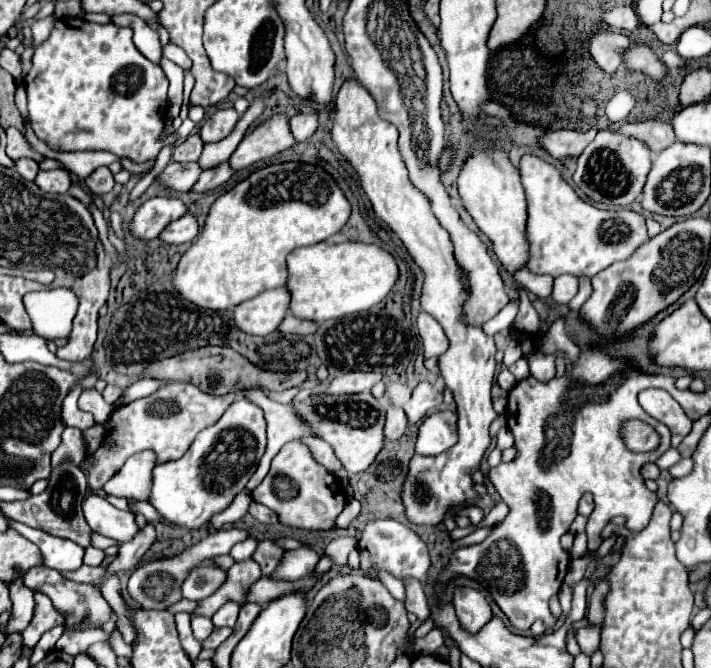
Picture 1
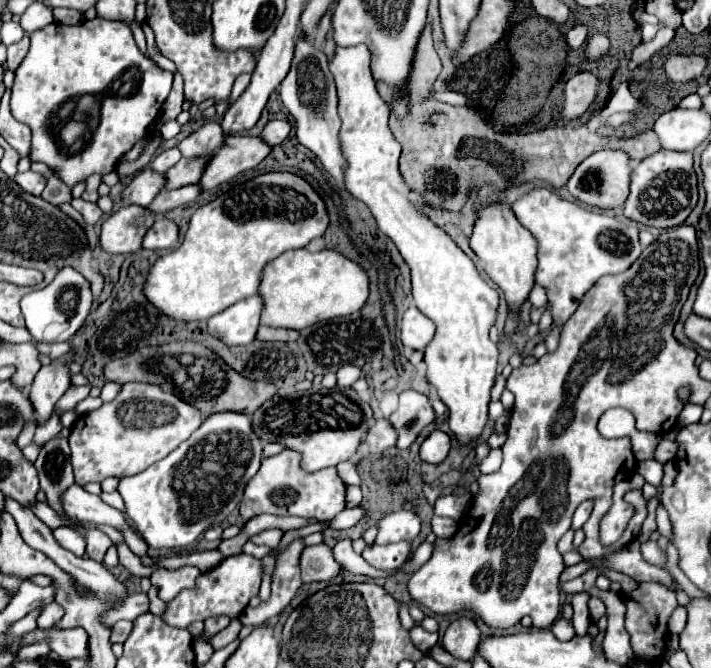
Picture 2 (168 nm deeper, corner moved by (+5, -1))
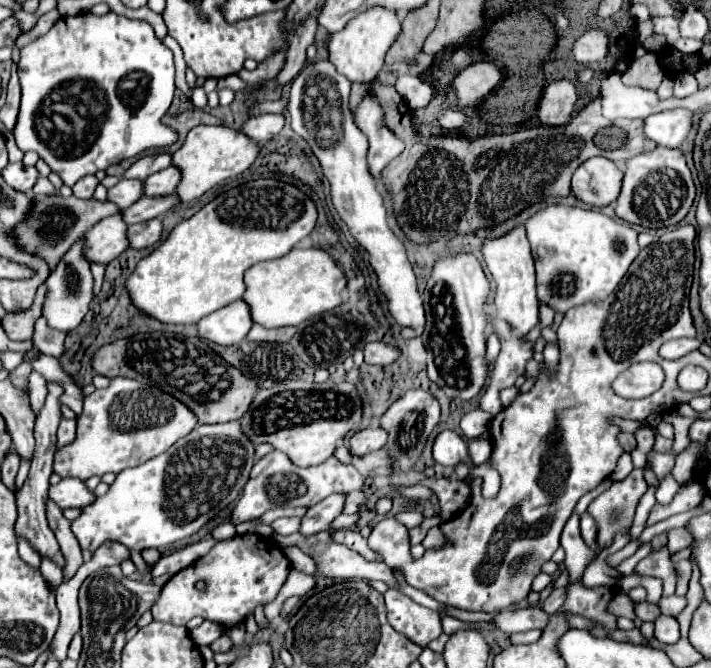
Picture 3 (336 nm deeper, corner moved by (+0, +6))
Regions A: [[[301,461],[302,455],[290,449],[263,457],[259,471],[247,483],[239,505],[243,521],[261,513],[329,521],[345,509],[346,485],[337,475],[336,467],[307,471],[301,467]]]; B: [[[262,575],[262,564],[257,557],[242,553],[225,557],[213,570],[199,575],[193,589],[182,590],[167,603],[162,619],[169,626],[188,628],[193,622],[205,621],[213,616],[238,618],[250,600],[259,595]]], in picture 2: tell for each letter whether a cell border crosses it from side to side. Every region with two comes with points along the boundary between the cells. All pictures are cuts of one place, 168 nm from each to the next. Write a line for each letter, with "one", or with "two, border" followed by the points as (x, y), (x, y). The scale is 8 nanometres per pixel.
A: one
B: one

